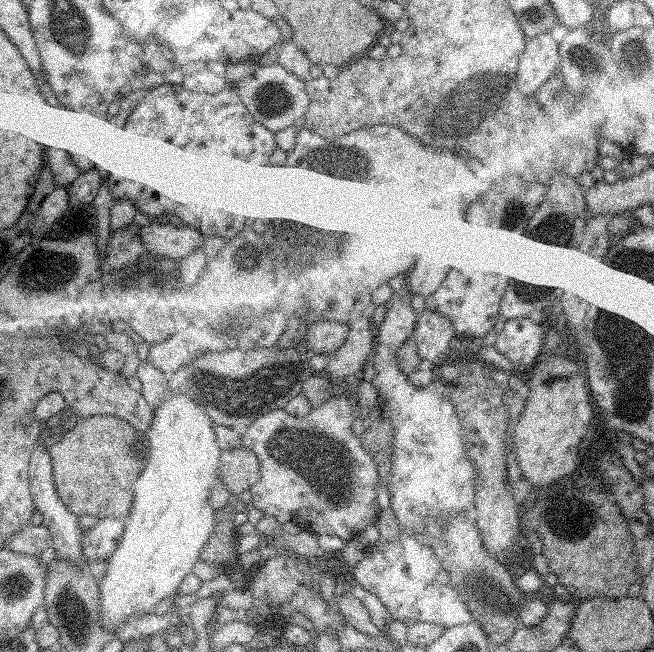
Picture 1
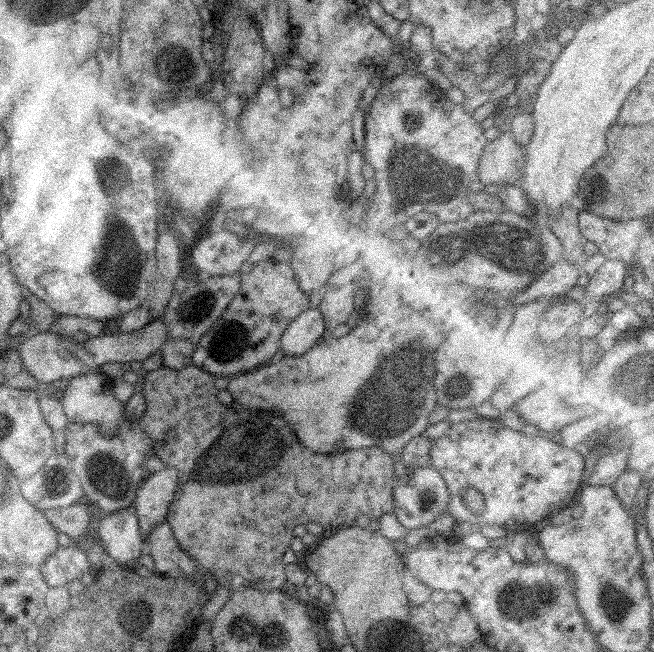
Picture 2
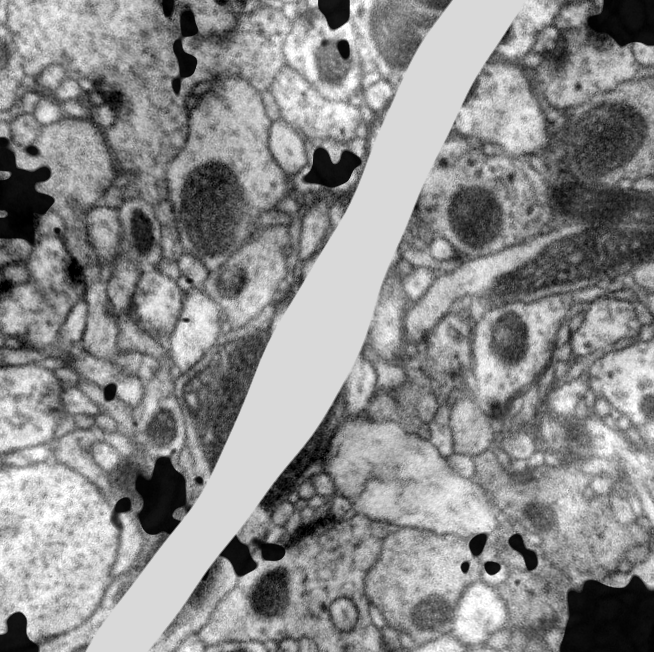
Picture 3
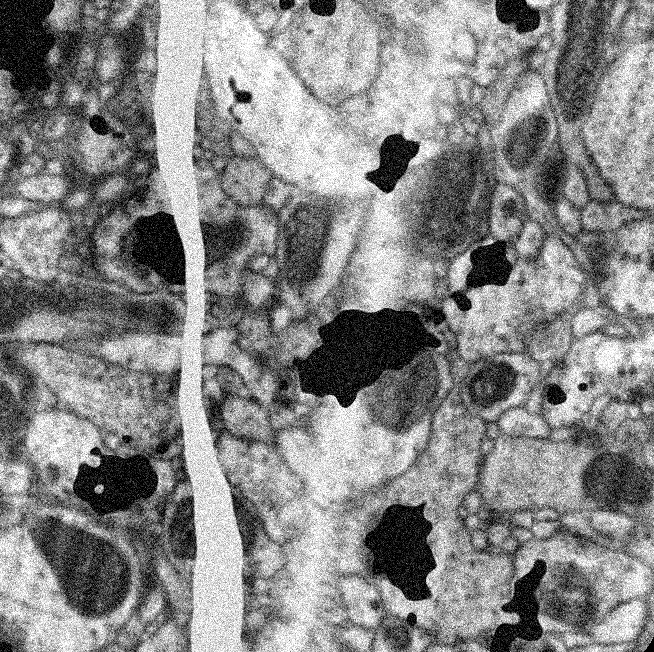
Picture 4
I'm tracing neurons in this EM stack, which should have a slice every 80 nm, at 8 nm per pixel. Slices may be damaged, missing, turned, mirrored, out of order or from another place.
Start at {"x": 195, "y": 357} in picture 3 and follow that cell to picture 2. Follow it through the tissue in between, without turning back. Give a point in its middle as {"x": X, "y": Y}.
{"x": 541, "y": 408}

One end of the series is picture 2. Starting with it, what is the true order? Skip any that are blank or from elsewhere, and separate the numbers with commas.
2, 1, 4, 3

